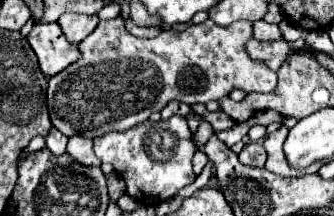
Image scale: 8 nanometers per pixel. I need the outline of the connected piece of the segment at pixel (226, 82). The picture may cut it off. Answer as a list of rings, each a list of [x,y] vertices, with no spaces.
[[[121,16],[113,20],[103,20],[99,26],[81,42],[81,58],[63,70],[61,74],[49,78],[47,106],[51,124],[65,136],[85,136],[97,138],[111,130],[127,130],[139,122],[145,122],[153,112],[161,112],[171,100],[185,104],[207,104],[231,94],[239,88],[249,92],[273,92],[277,86],[277,74],[261,60],[249,58],[245,44],[253,38],[253,22],[237,20],[229,26],[217,26],[209,18],[201,24],[191,24],[183,32],[171,28],[161,30],[155,38],[137,38],[125,30]]]

